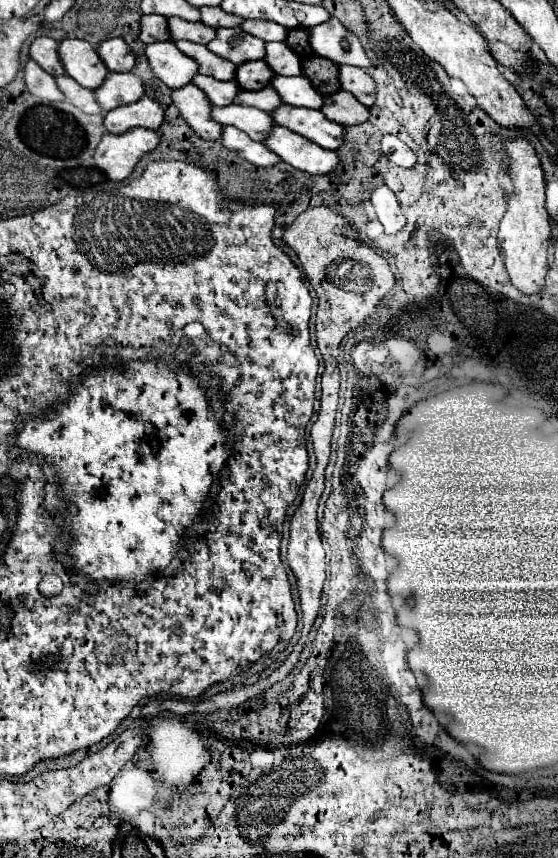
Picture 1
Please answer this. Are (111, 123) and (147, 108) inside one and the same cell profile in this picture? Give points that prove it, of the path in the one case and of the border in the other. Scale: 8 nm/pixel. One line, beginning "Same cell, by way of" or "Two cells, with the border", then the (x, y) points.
Same cell, by way of (127, 112)

